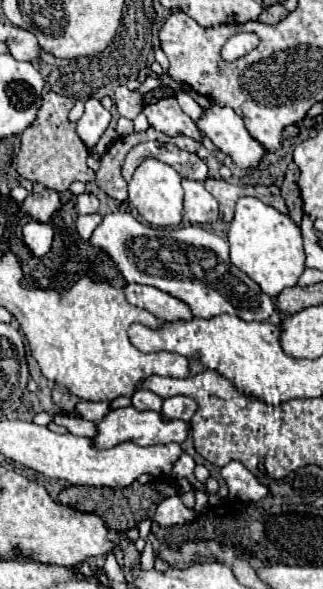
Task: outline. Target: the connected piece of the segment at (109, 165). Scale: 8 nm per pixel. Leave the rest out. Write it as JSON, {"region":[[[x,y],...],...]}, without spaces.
{"region":[[[149,127],[144,132],[134,132],[134,134],[116,138],[114,144],[112,144],[112,146],[106,150],[106,154],[102,156],[100,170],[98,170],[98,174],[96,174],[96,184],[98,184],[98,188],[100,188],[102,192],[106,192],[110,198],[114,198],[114,200],[118,200],[118,202],[126,202],[126,200],[128,200],[128,184],[124,182],[124,178],[122,178],[122,174],[120,174],[120,168],[122,168],[122,164],[124,164],[126,154],[130,152],[130,148],[134,148],[136,144],[140,144],[140,142],[144,142],[144,140],[158,140],[161,143],[172,143],[170,142],[170,138],[176,137],[168,137],[161,132],[157,132],[152,127]]]}

